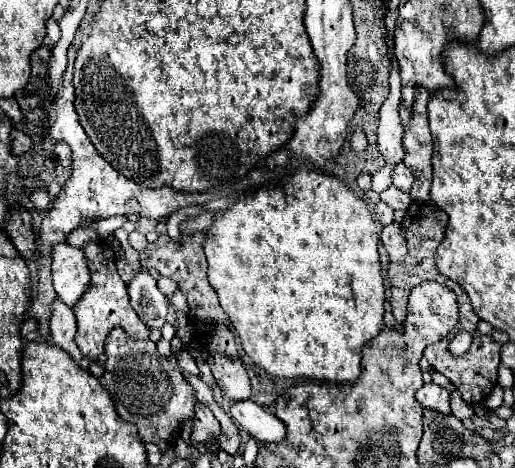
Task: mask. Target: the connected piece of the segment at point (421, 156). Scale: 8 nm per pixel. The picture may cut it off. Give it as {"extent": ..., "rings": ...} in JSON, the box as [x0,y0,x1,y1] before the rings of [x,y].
{"extent":[402,86,432,200],"rings":[[[416,86],[416,100],[412,104],[412,118],[404,128],[404,158],[402,162],[412,170],[414,184],[410,190],[412,200],[430,200],[432,184],[432,136],[428,130],[426,102],[430,94],[422,86]]]}

